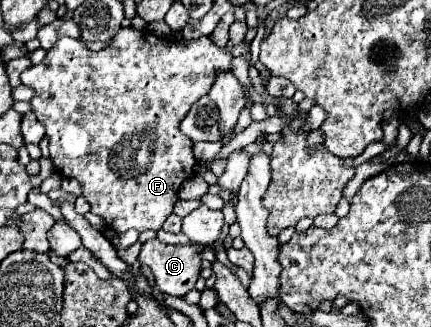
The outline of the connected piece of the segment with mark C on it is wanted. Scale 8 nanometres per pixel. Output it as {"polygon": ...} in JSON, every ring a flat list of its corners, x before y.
{"polygon":[[158,239,144,243,138,263,150,267,154,281,162,293,182,297,194,289,200,273,198,247,194,245,166,245]]}

